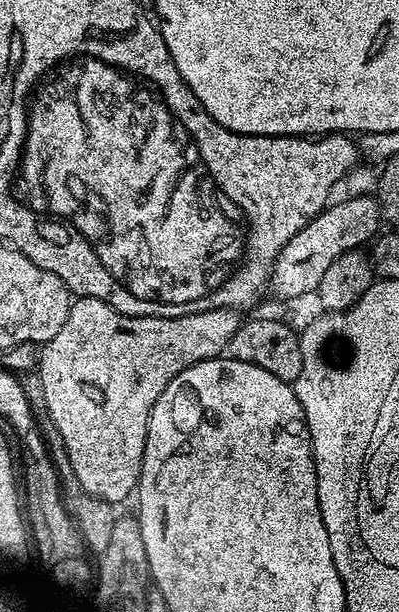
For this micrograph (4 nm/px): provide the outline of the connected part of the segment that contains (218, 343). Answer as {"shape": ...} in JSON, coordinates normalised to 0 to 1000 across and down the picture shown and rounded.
{"shape":[[[188,485],[175,495],[160,536],[103,567],[93,580],[90,613],[105,623],[105,657],[165,727],[175,768],[198,788],[203,806],[228,807],[278,824],[298,824],[346,799],[361,758],[371,686],[401,641],[461,601],[564,580],[581,549],[602,531],[599,508],[541,503],[439,520],[343,520],[306,513],[248,487]]]}

